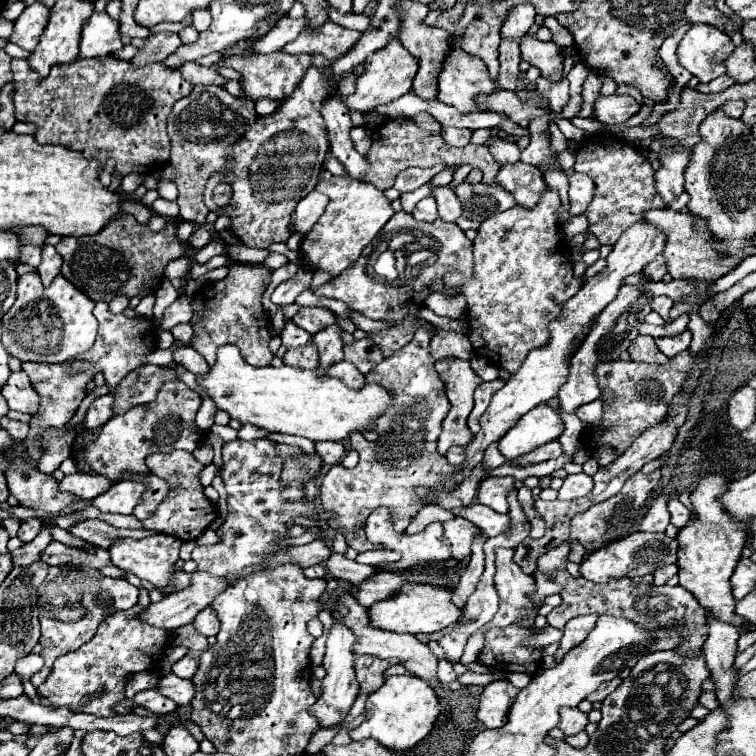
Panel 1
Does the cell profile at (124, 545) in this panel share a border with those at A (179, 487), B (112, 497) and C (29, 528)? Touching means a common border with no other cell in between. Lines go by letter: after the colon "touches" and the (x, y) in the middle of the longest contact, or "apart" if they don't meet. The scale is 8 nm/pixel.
A: touches (172, 535)
B: apart
C: apart

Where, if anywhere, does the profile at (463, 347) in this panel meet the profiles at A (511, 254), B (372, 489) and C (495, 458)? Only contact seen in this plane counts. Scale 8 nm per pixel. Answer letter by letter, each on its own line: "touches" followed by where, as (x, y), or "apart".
A: touches (470, 343)
B: touches (430, 350)
C: apart

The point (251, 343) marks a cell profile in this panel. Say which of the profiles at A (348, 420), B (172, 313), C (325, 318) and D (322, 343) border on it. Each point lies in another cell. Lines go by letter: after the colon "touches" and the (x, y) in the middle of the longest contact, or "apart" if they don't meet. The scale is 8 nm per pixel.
A: touches (241, 356)
B: touches (192, 309)
C: apart
D: apart

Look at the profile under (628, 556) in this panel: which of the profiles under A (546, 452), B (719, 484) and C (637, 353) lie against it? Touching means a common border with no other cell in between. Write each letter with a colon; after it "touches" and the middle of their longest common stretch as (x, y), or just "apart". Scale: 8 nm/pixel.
A: apart
B: touches (677, 550)
C: apart

